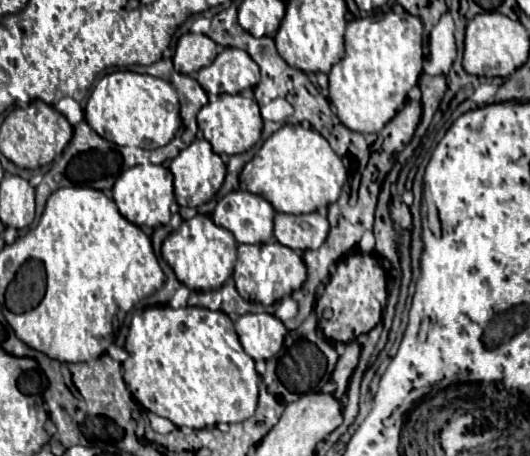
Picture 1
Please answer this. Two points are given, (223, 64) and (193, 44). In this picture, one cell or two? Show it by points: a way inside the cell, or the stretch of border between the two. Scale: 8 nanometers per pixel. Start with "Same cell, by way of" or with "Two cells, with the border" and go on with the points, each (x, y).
Two cells, with the border (196, 76), (200, 69), (214, 62), (219, 51)

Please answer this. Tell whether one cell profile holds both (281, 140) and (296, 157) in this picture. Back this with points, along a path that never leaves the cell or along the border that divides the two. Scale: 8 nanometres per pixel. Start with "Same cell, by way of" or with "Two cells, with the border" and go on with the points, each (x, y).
Same cell, by way of (292, 147)

